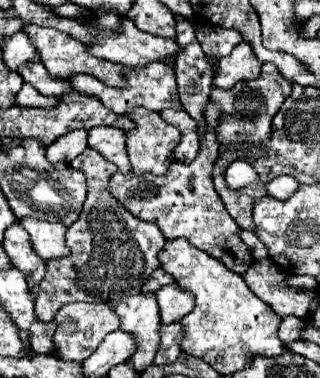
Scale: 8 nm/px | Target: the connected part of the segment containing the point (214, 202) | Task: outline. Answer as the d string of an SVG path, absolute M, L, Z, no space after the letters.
M208 101L204 107L204 119L208 121L208 133L204 133L204 141L200 141L200 151L192 163L178 163L174 161L166 175L134 175L134 173L116 173L110 179L112 195L138 219L156 223L158 229L166 239L184 237L194 247L210 253L214 259L224 263L230 271L244 275L248 265L252 263L252 255L248 247L238 239L240 227L228 215L222 199L214 191L212 185L212 167L208 165L208 157L218 155L218 141L216 141L216 127L218 119L222 117L220 105Z

